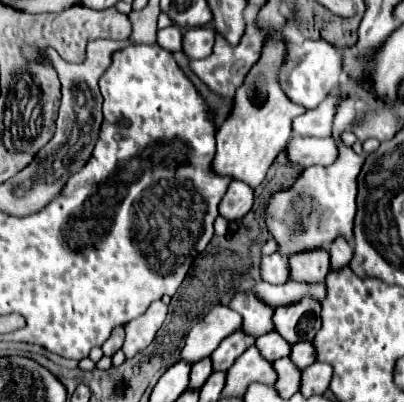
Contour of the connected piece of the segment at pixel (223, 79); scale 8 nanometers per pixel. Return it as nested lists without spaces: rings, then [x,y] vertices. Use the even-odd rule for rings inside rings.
[[[252,23],[246,25],[246,31],[244,31],[244,35],[242,35],[242,39],[240,39],[240,43],[238,43],[236,47],[228,45],[226,39],[224,39],[222,35],[218,35],[218,37],[216,37],[216,43],[214,43],[212,55],[206,57],[206,59],[192,61],[192,63],[190,63],[190,65],[192,65],[192,71],[194,71],[212,91],[216,91],[216,93],[220,93],[220,95],[224,95],[224,97],[228,97],[228,99],[234,99],[234,93],[236,93],[236,89],[242,85],[246,73],[248,73],[250,67],[258,61],[260,49],[262,49],[262,41],[264,41],[264,39],[266,39],[266,33],[262,33],[260,29],[256,29]]]

